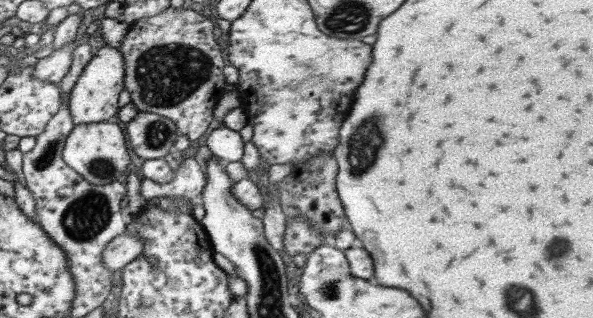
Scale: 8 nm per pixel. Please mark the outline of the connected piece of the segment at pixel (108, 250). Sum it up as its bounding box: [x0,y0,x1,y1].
[103,232,145,272]

